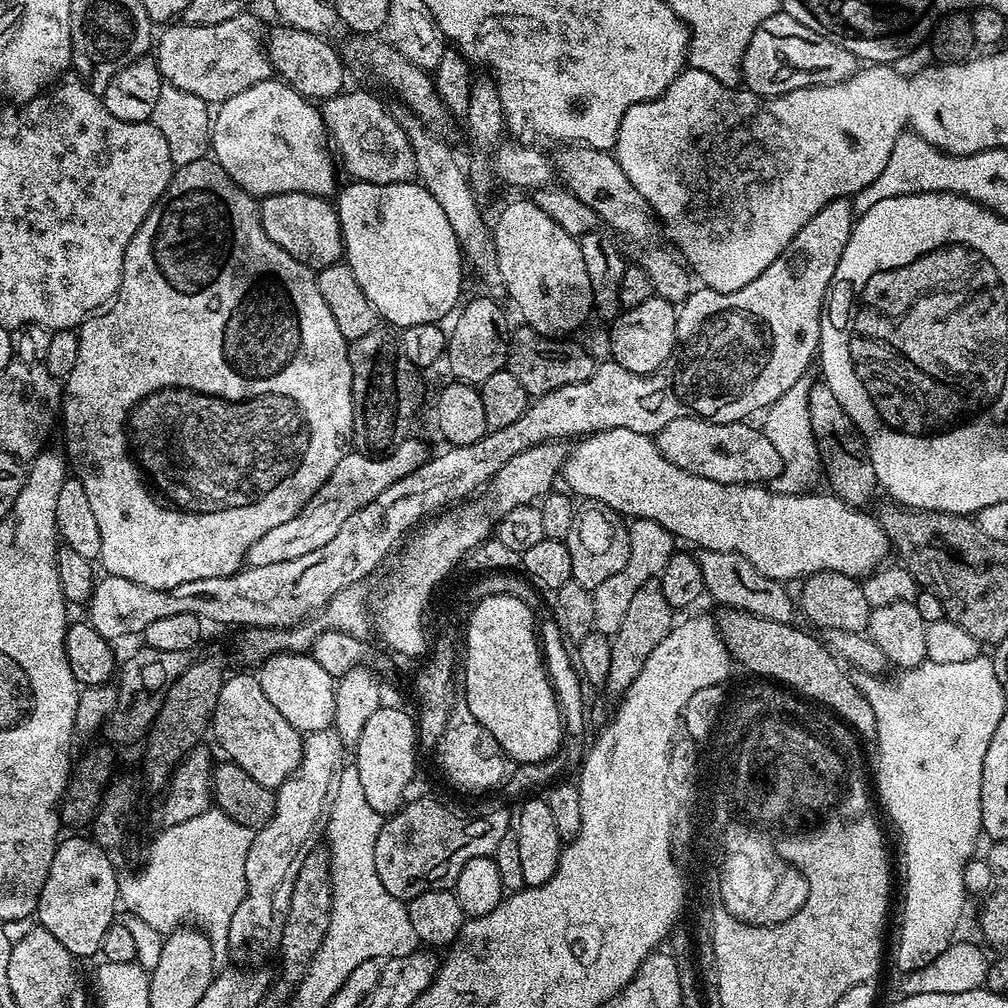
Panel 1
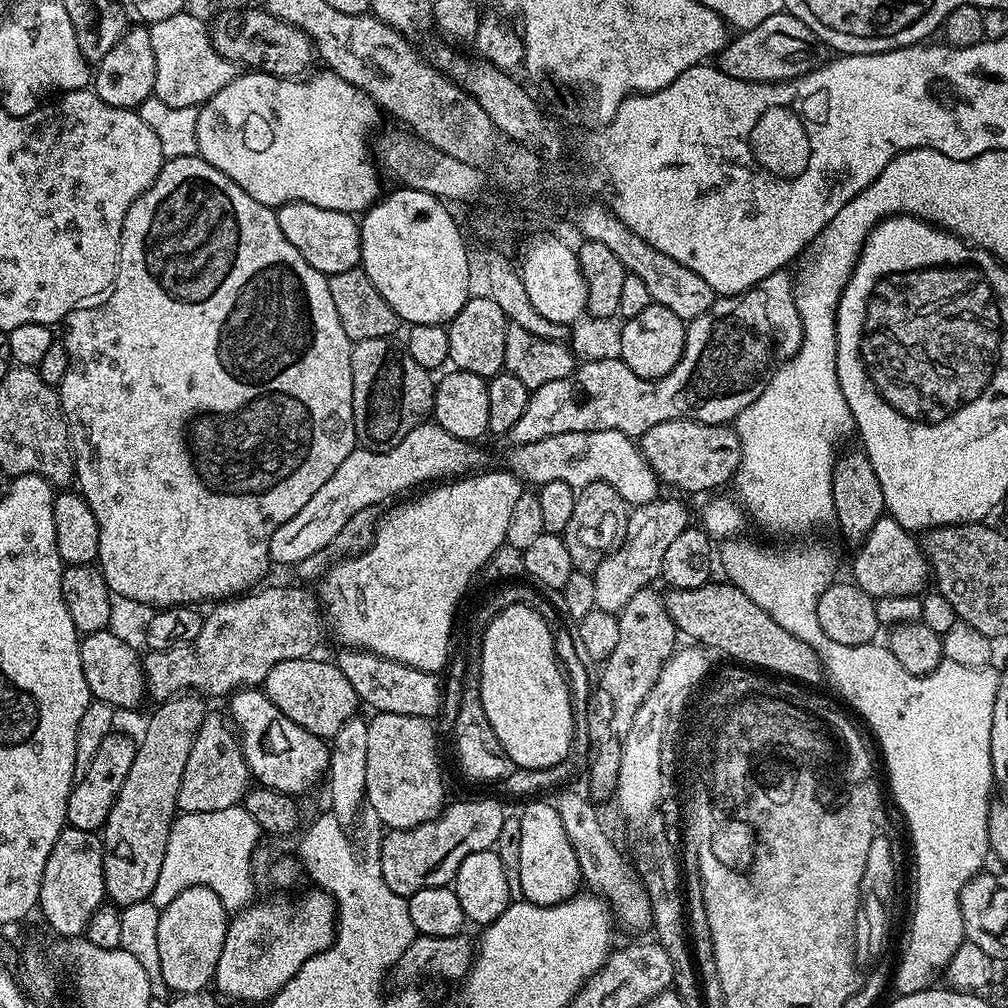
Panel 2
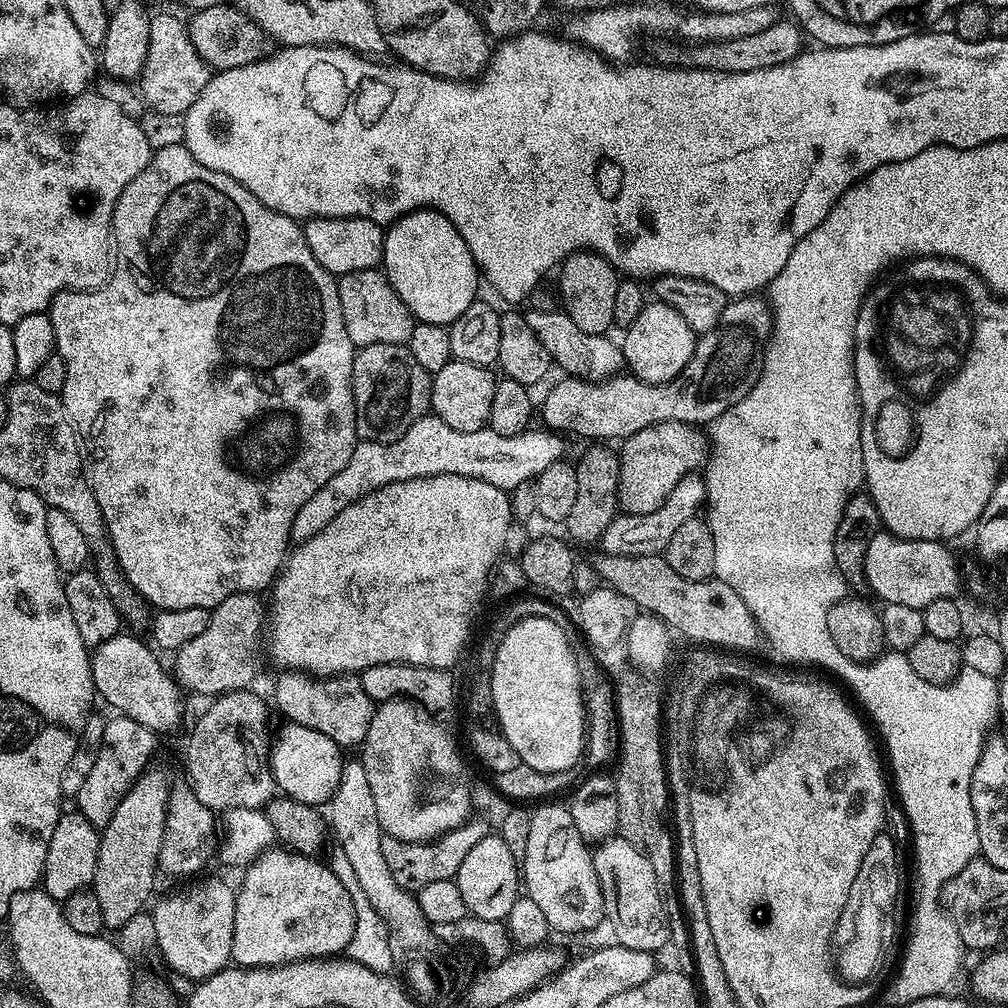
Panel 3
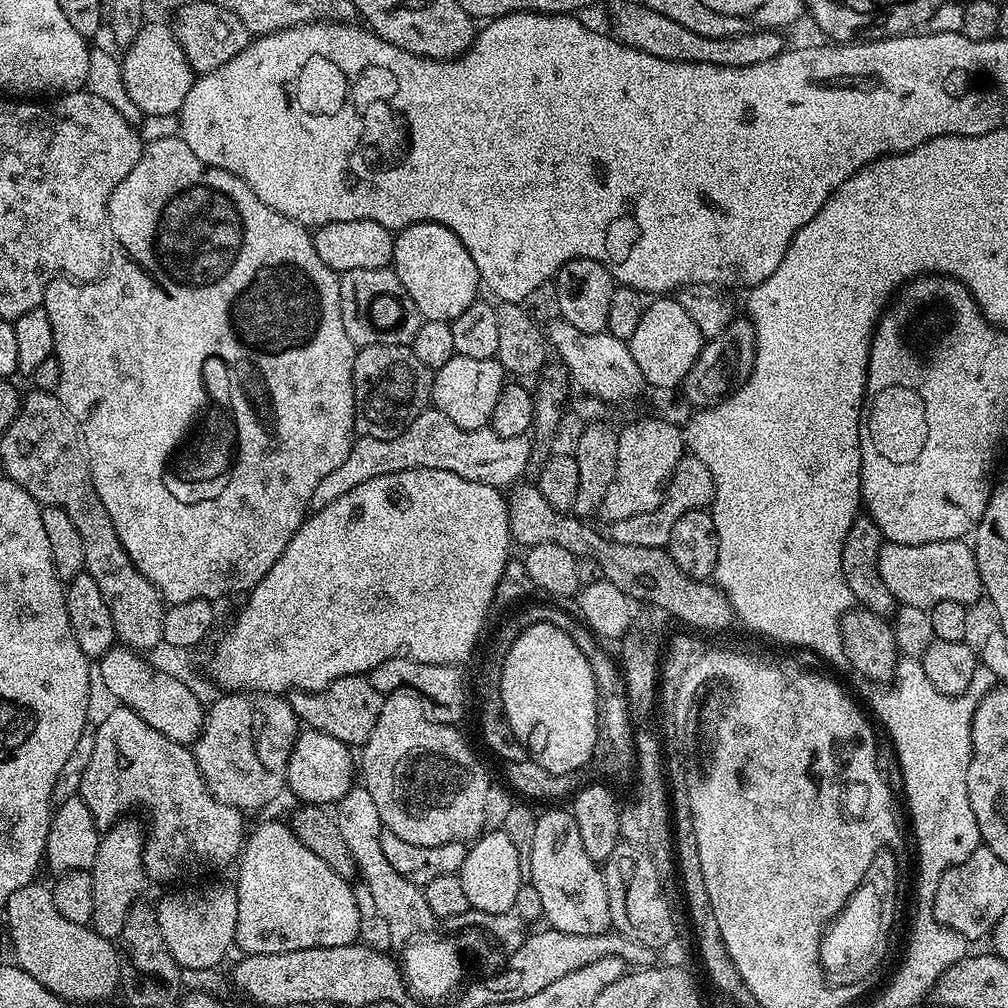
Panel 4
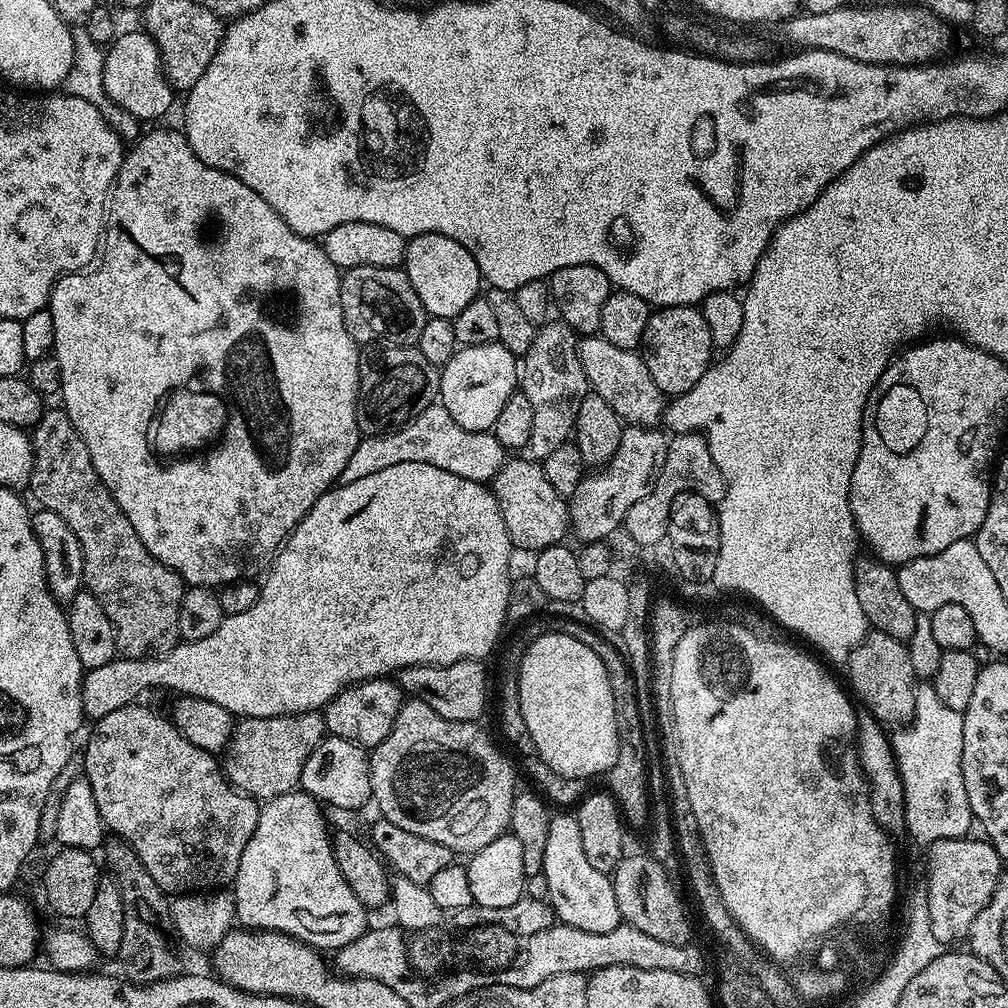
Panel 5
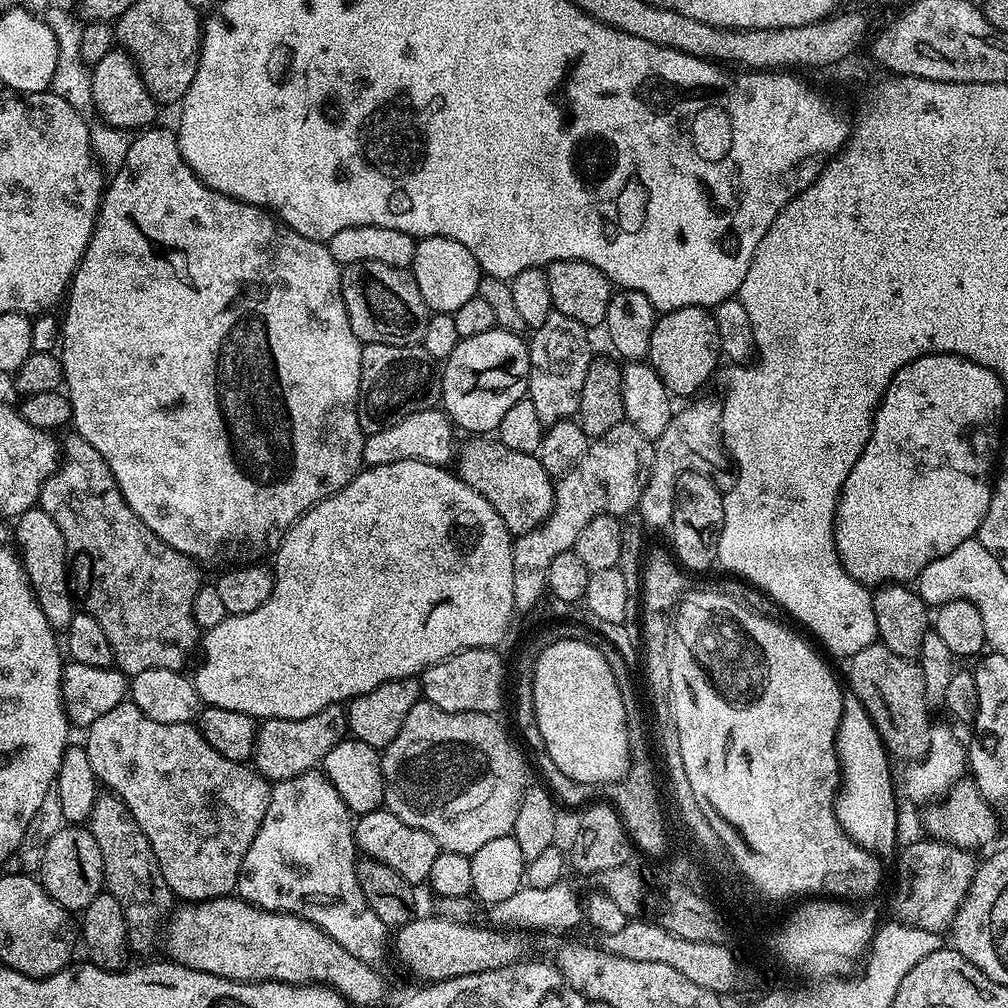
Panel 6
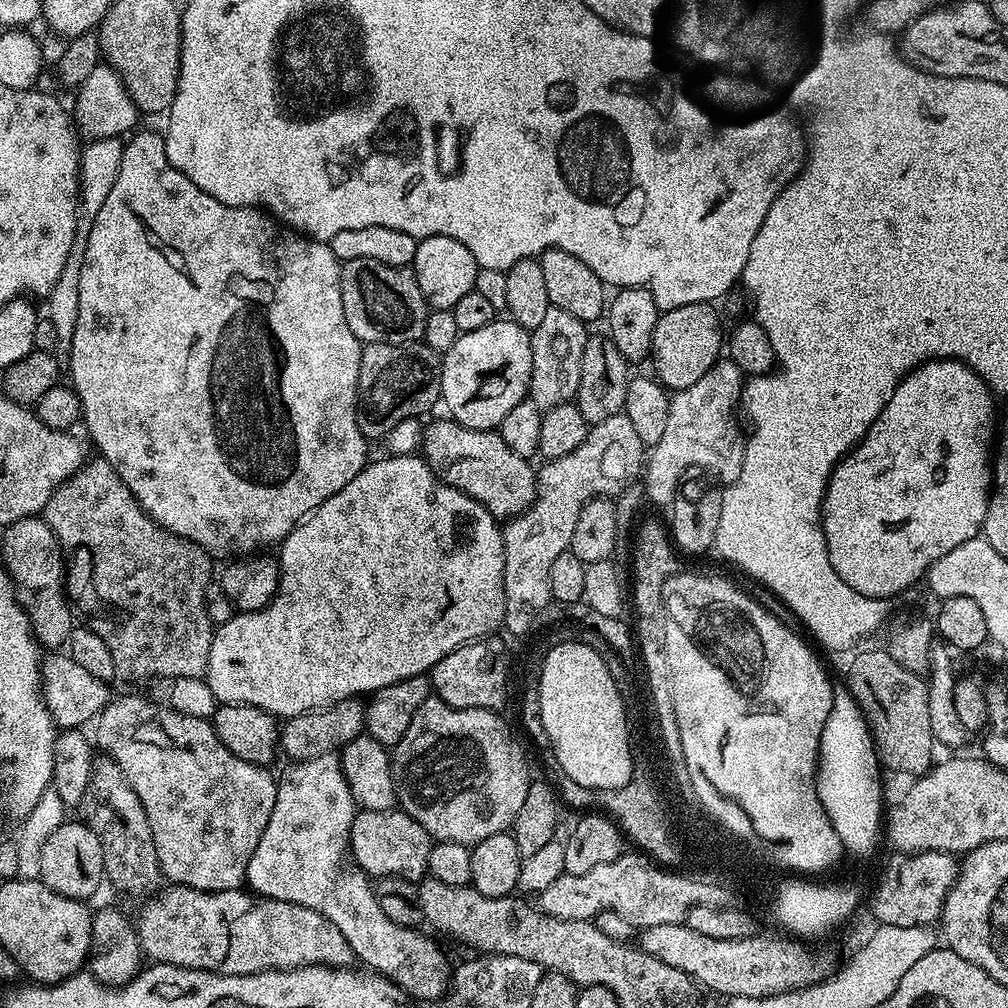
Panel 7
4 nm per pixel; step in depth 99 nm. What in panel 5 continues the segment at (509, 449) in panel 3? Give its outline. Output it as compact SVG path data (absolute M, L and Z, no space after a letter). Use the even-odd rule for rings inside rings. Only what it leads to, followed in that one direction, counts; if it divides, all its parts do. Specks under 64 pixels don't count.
M437 402L422 410L422 414L415 416L397 432L361 438L358 446L354 446L350 462L346 462L346 470L342 470L339 483L358 482L358 478L366 478L366 474L375 474L377 470L386 470L386 466L398 466L398 462L426 462L430 466L438 466L438 470L450 470L450 474L458 474L458 478L491 482L505 459L506 449L491 431L471 432L458 426L458 422L450 418L450 410Z

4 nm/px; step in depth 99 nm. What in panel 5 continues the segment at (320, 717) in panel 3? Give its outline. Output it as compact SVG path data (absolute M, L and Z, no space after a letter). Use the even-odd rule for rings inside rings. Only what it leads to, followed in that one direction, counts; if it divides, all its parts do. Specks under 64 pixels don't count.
M395 679L362 680L358 684L349 684L322 709L324 727L331 735L341 736L354 742L359 748L376 748L390 734L398 718L398 710L406 699Z

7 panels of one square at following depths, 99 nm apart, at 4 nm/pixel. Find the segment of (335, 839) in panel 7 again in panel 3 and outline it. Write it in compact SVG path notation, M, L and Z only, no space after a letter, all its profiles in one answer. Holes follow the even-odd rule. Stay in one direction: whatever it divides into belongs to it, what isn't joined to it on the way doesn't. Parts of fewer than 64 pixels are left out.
M269 850L261 852L260 855L247 867L244 881L238 885L236 895L236 905L234 906L234 932L231 963L242 968L275 968L278 964L292 964L295 960L314 960L317 958L332 958L343 953L348 947L350 938L354 936L354 904L350 902L350 894L346 894L346 888L342 882L332 873L331 867L327 863L319 864L309 855L301 854L291 850L280 850L276 852Z

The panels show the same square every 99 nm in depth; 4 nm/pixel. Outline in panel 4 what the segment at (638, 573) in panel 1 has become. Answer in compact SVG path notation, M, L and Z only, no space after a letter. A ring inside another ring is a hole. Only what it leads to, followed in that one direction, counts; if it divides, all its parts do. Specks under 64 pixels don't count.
M688 454L678 462L676 472L668 484L668 491L664 494L664 501L658 510L650 510L646 514L634 514L634 518L622 518L611 525L611 539L622 542L626 546L650 546L664 548L670 538L670 530L674 530L674 522L682 518L690 510L707 509L712 503L716 487L710 470L696 456Z

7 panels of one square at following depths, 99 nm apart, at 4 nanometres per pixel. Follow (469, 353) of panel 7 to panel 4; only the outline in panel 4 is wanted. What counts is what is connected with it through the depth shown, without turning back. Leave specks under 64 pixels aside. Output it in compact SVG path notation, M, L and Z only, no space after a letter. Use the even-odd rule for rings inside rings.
M456 355L446 362L446 366L435 369L431 403L439 412L446 414L454 426L462 426L462 430L486 428L489 427L498 394L502 394L505 383L506 373L499 360Z

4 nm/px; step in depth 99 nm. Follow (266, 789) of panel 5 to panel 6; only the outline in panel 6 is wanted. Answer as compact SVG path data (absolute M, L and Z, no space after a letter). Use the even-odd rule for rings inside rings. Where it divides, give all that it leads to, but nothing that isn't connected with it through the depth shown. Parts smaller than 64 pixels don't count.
M331 704L310 718L297 720L265 720L257 727L256 744L253 746L251 763L257 772L269 782L294 778L303 772L313 771L339 740L349 735L348 713L339 704Z

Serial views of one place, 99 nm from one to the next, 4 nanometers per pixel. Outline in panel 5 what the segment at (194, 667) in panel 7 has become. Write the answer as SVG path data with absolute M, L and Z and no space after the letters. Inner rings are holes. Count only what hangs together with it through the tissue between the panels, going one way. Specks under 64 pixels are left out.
M49 407L44 417L31 429L32 473L27 487L32 488L32 496L40 508L54 510L66 521L66 526L74 530L78 542L82 542L84 555L83 587L98 602L102 602L102 610L106 610L106 618L114 626L116 646L121 657L129 660L143 660L145 656L155 656L168 652L180 640L178 630L178 606L182 606L182 598L186 591L184 579L170 566L158 562L142 546L142 538L134 534L134 526L130 526L130 518L122 514L118 502L110 494L110 490L98 478L94 470L94 462L90 462L90 450L86 450L86 442L77 434L70 418L59 407Z

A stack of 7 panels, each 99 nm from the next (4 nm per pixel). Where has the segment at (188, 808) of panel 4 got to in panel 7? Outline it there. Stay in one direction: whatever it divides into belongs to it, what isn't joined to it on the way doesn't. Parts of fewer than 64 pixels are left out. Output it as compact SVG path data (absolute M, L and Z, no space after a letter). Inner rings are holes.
M120 696L109 699L108 705L100 711L100 715L94 721L96 727L95 743L100 743L99 751L111 756L112 761L122 770L122 774L130 782L134 794L138 794L138 802L142 802L142 810L146 810L146 818L150 822L150 834L154 838L154 850L158 854L160 863L160 875L165 881L182 886L190 886L194 890L203 892L221 892L231 888L239 889L245 883L248 874L248 863L250 854L258 846L262 838L262 830L266 830L266 822L270 822L270 810L274 810L274 798L276 797L277 777L268 773L267 767L242 762L218 738L218 734L212 728L211 719L202 717L190 717L184 713L173 712L170 708L153 703L151 699L144 696Z

